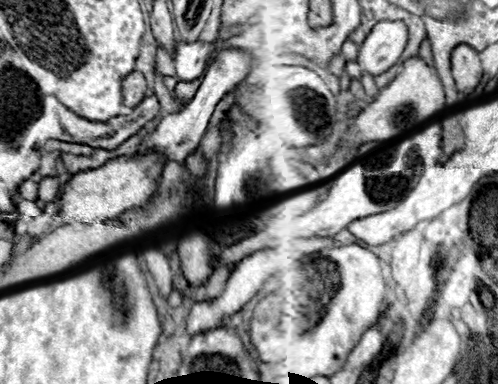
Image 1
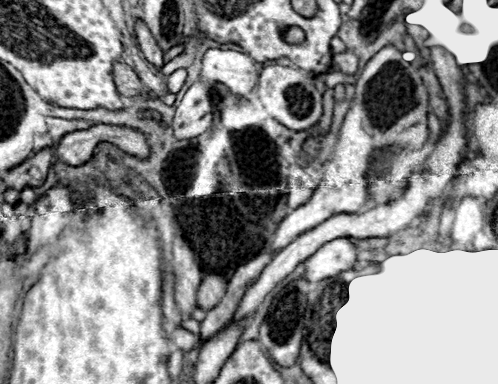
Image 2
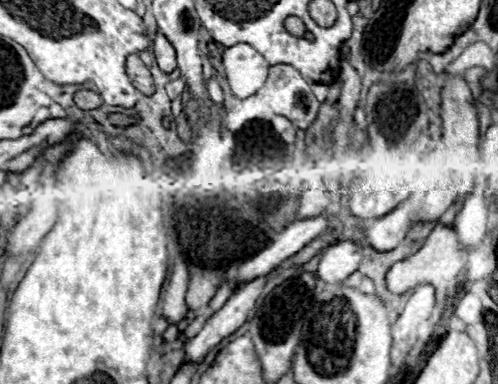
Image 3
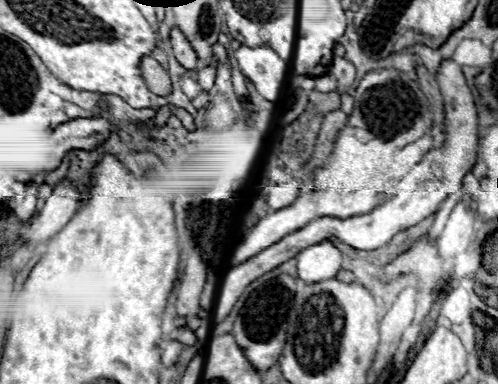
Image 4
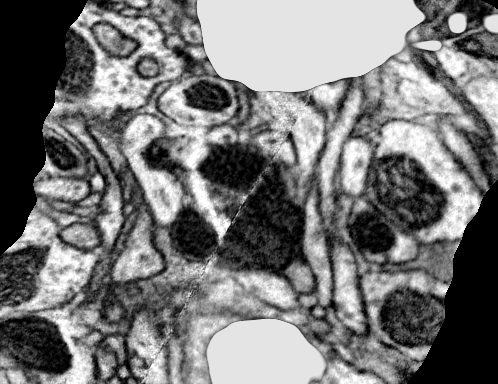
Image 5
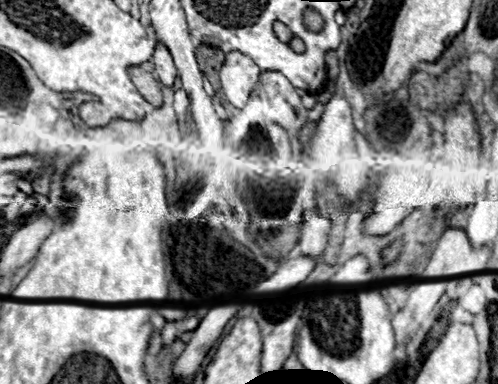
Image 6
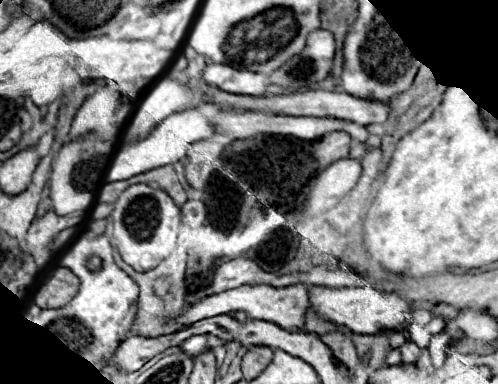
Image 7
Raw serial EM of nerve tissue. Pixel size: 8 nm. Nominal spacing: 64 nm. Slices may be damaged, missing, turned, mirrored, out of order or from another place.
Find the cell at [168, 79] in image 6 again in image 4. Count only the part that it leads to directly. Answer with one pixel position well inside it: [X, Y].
[184, 51]

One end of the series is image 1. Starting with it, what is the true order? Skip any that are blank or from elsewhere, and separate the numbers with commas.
1, 7, 5, 2, 4, 3, 6

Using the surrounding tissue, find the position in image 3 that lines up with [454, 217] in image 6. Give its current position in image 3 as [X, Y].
[444, 206]

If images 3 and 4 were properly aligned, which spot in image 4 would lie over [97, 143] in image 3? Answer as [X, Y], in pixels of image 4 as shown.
[118, 146]

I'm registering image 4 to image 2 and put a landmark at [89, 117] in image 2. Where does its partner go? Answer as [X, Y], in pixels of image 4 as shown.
[107, 105]

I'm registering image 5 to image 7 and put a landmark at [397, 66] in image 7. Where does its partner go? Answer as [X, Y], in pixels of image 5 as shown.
[390, 325]

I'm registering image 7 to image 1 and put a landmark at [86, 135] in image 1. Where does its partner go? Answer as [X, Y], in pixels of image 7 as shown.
[326, 359]

